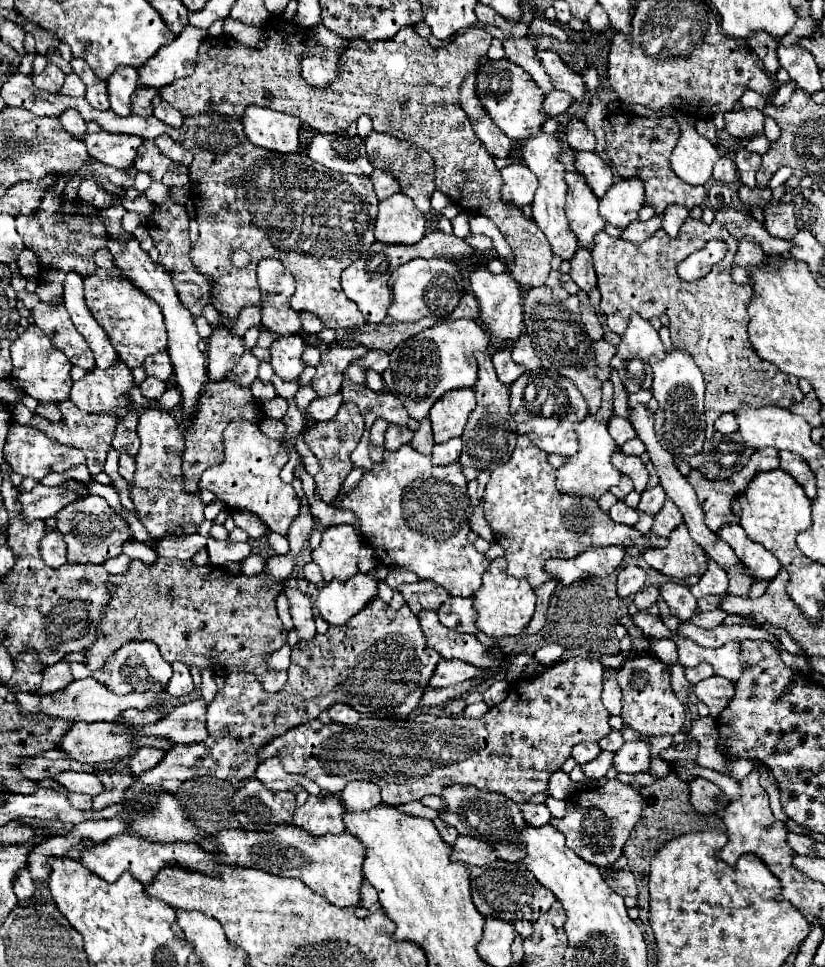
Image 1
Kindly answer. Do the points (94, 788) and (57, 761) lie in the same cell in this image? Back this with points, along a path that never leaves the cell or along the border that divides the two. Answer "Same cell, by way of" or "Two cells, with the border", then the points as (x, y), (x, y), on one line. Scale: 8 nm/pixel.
Two cells, with the border (52, 779), (52, 777), (56, 777), (57, 774), (67, 773), (68, 771), (94, 773)

